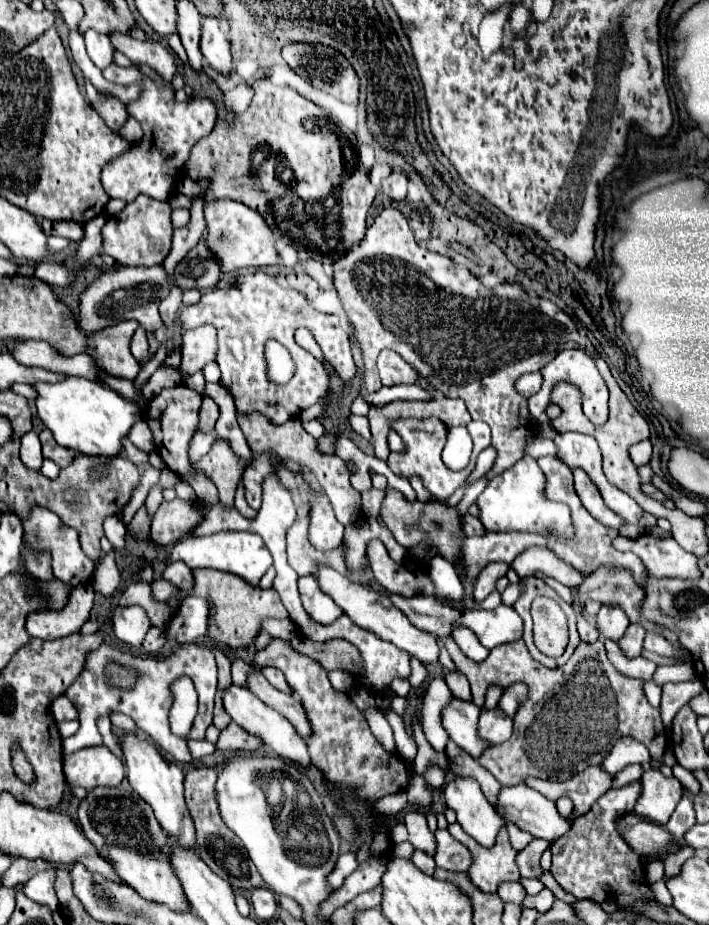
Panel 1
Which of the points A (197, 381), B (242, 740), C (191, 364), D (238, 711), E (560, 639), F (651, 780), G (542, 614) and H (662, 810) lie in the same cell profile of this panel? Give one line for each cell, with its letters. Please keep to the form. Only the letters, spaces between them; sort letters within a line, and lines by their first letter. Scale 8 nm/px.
A
B
C
D
E G
F H

